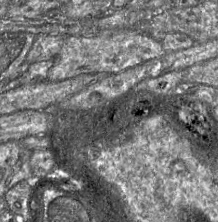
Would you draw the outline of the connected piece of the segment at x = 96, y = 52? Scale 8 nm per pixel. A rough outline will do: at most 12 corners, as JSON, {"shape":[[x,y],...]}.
{"shape":[[136,29],[66,36],[46,80],[117,74],[164,53]]}

